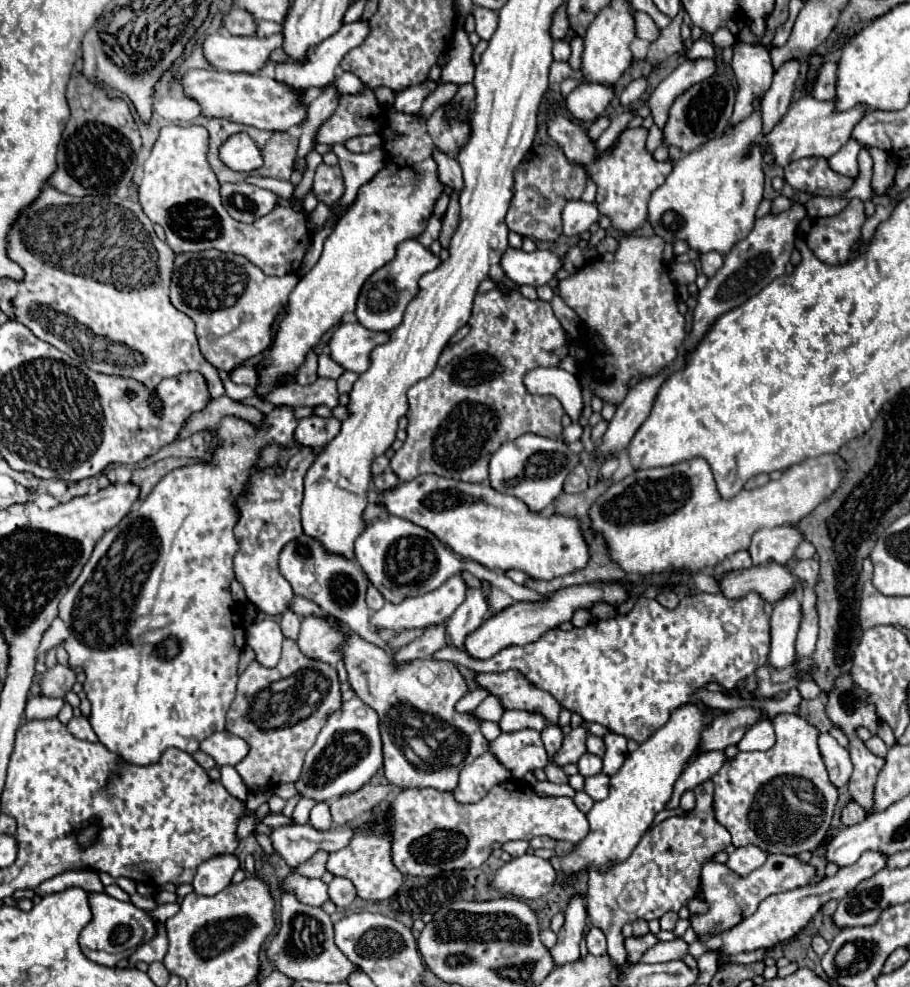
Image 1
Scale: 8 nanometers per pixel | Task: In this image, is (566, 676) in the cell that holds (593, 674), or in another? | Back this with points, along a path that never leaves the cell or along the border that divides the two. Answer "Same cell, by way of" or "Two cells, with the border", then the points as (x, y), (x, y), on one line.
Same cell, by way of (579, 679)

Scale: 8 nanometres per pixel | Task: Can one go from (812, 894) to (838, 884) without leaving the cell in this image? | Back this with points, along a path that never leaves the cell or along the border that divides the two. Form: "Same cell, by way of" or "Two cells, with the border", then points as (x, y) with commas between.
Same cell, by way of (824, 888)

